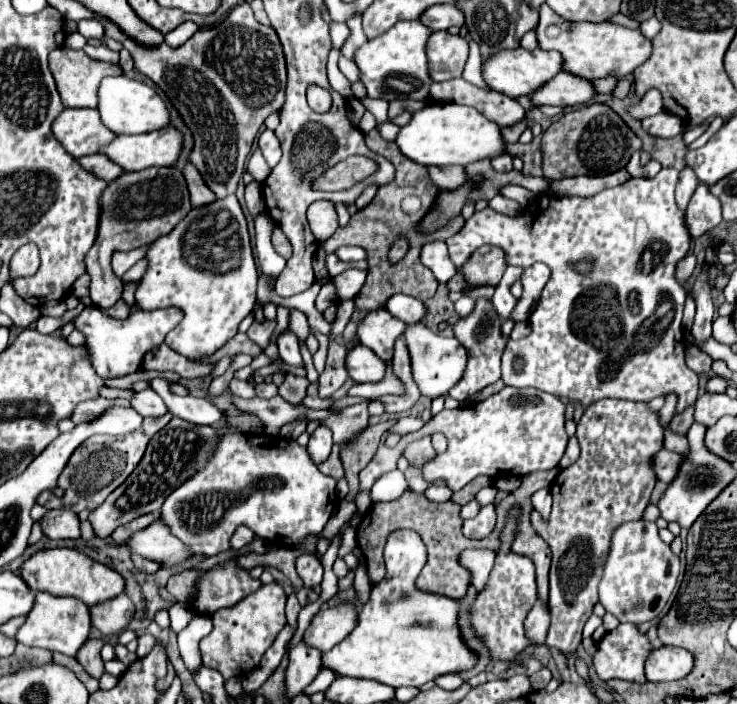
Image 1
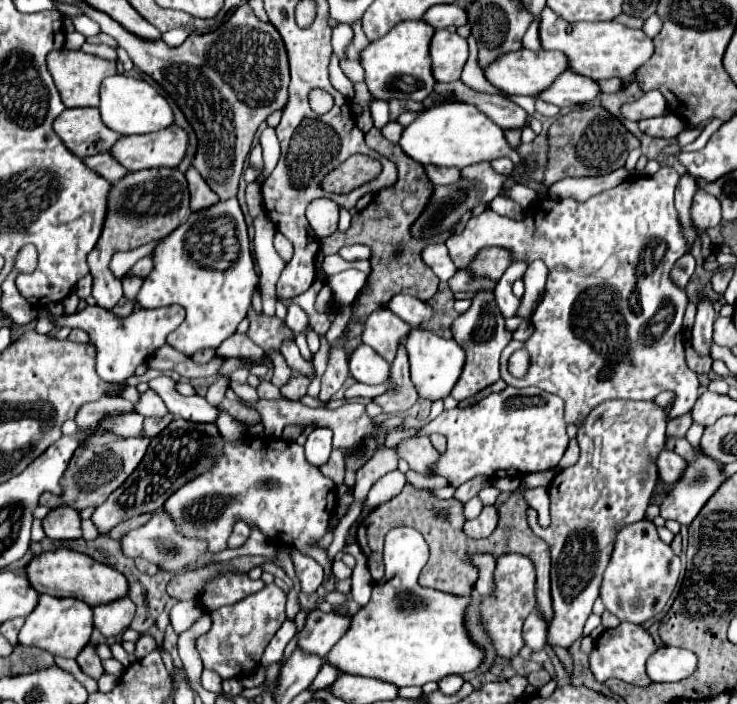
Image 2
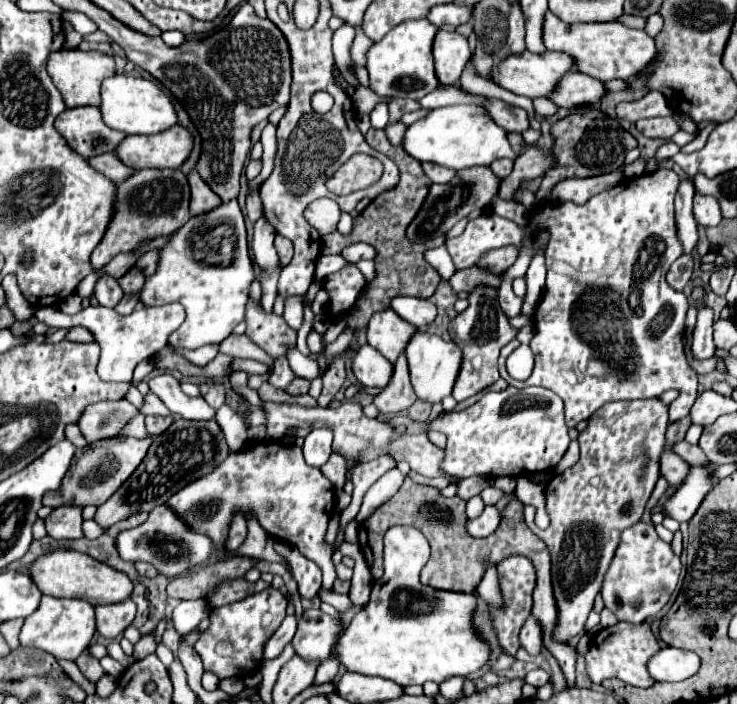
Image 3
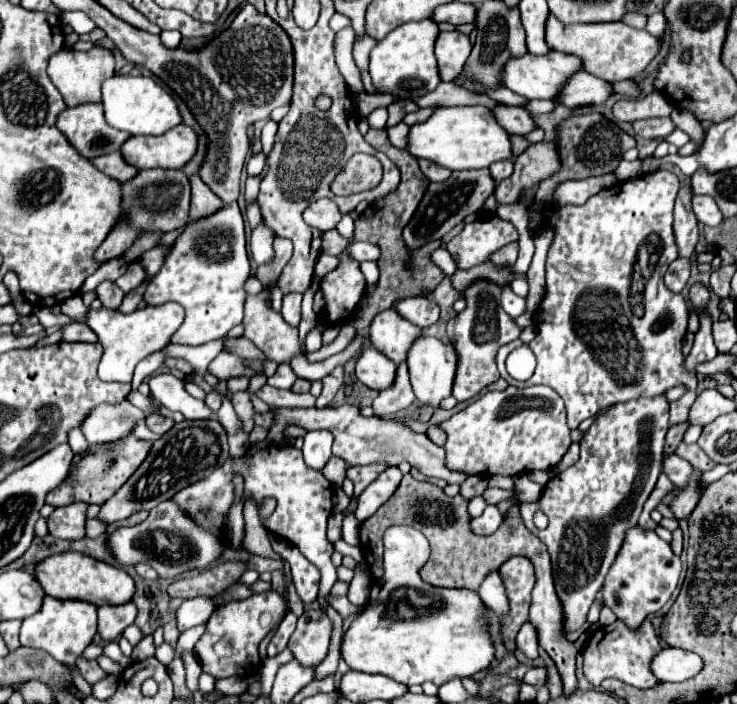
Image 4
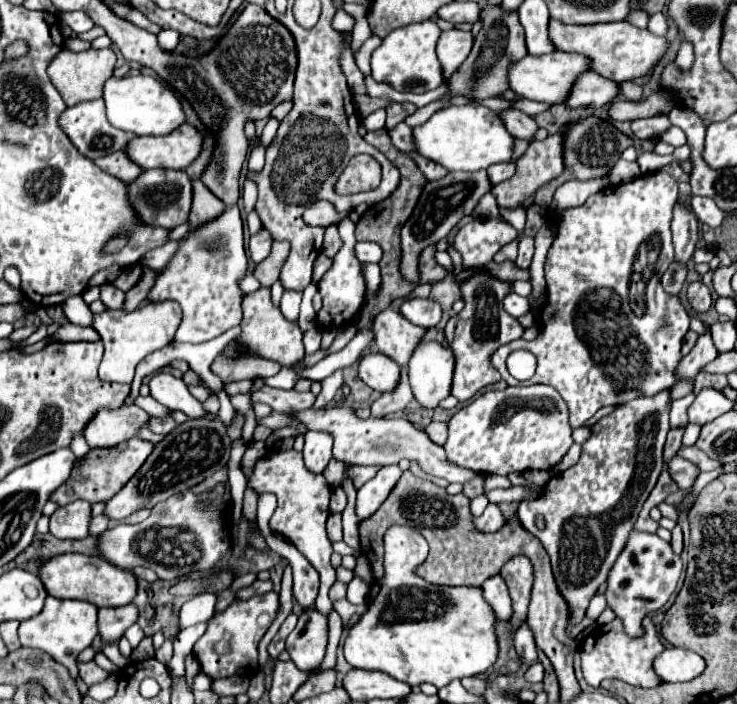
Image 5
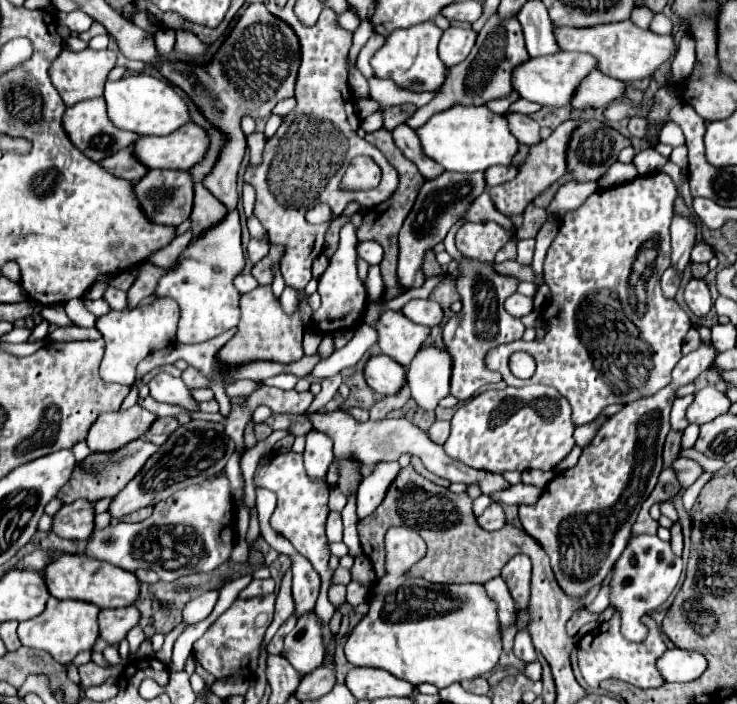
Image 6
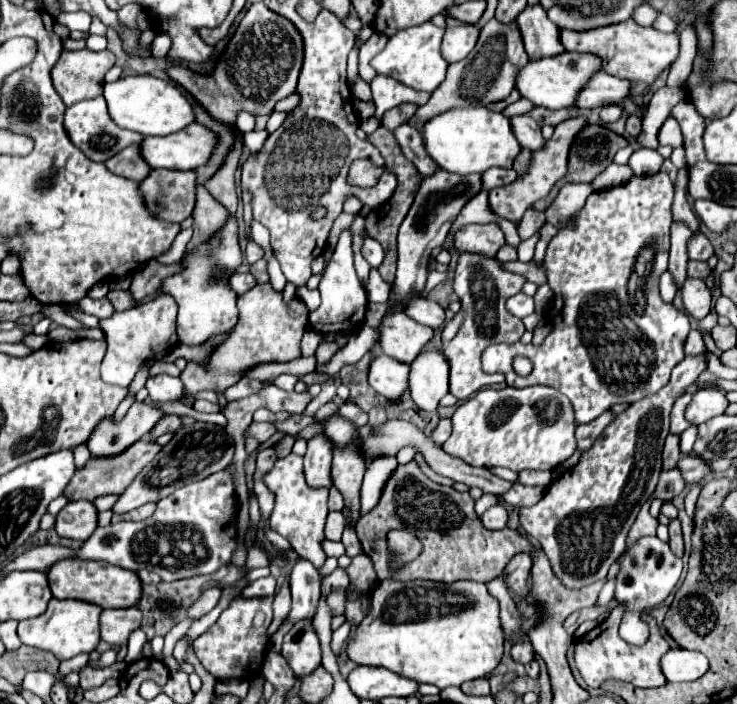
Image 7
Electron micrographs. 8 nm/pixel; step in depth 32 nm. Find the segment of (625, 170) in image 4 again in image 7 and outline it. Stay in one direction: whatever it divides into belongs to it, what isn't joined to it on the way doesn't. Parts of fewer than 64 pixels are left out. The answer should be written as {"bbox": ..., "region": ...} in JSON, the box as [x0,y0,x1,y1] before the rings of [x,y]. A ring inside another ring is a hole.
{"bbox":[592,164,634,190],"region":[[[610,164],[606,168],[604,174],[600,174],[592,184],[596,184],[596,190],[608,190],[612,186],[620,186],[620,184],[626,184],[630,178],[634,176],[632,168],[628,164],[620,166],[620,164]]]}

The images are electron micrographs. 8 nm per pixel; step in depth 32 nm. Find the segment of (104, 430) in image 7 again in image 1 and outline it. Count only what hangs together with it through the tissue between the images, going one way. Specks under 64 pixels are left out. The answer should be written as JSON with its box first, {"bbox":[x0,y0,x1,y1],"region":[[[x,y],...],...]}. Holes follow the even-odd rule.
{"bbox":[70,398,130,424],"region":[[[94,398],[94,400],[86,400],[82,404],[78,404],[70,416],[70,420],[74,424],[80,424],[84,420],[92,420],[92,416],[98,416],[98,412],[102,412],[104,408],[112,406],[112,404],[130,404],[124,398],[116,398],[116,400],[106,400],[106,398]]]}

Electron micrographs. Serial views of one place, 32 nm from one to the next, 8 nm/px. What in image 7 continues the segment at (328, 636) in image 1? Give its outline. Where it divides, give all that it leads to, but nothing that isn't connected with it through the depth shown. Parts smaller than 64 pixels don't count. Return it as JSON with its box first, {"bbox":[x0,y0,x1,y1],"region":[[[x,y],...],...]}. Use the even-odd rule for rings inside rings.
{"bbox":[282,620,322,678],"region":[[[312,620],[296,622],[292,632],[284,636],[282,656],[288,660],[298,678],[304,678],[306,674],[310,674],[320,666],[322,648]]]}

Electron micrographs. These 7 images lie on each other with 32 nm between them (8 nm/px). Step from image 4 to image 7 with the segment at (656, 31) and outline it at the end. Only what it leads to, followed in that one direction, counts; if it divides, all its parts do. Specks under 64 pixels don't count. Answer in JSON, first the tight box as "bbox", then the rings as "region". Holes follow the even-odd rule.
{"bbox":[652,14,676,32],"region":[[[658,14],[658,18],[654,20],[652,26],[656,30],[662,30],[662,32],[676,32],[676,22],[670,16],[666,16],[666,14]]]}

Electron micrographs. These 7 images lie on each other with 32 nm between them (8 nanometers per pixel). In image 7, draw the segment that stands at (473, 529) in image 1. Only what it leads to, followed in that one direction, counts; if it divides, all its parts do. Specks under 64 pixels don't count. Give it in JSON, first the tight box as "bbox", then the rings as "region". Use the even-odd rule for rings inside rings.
{"bbox":[480,504,508,530],"region":[[[496,504],[496,506],[488,508],[488,510],[480,516],[480,522],[482,522],[484,528],[488,528],[488,530],[500,530],[500,528],[504,528],[506,522],[508,522],[508,512],[506,512],[506,508],[504,508],[502,504]]]}

